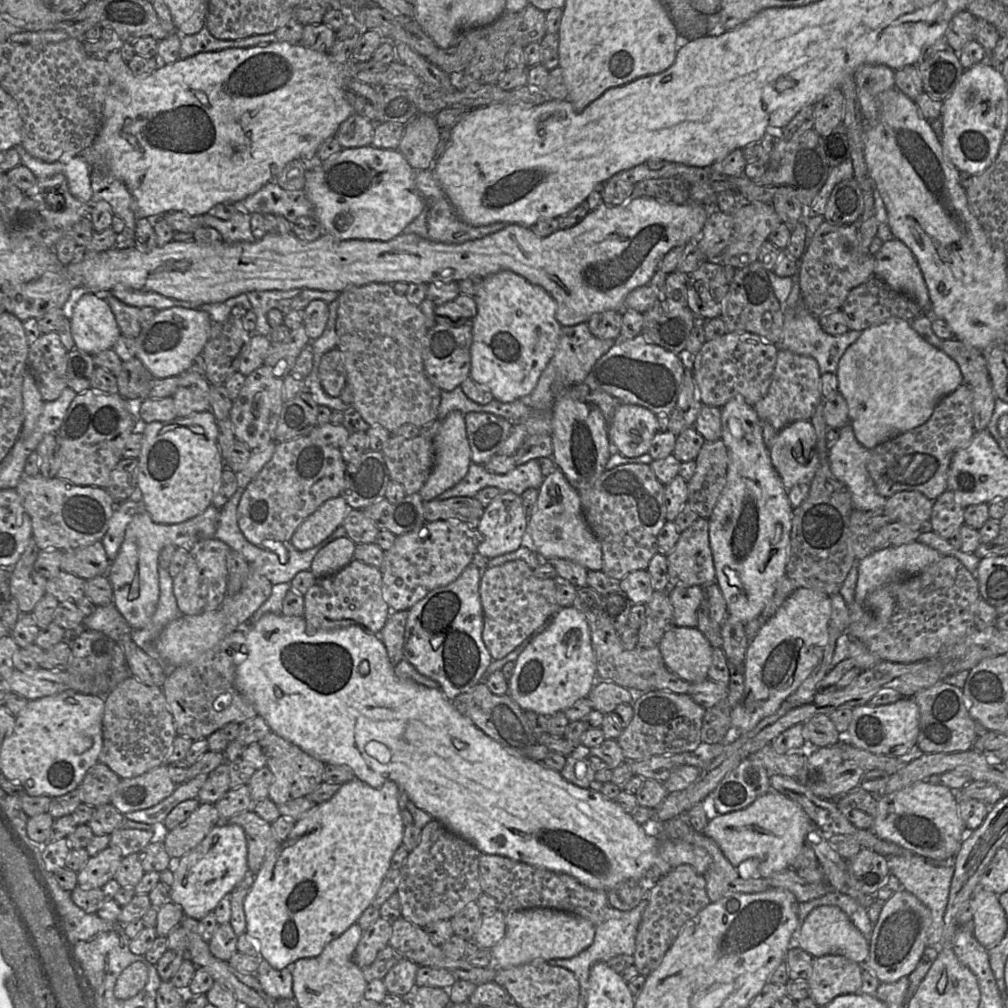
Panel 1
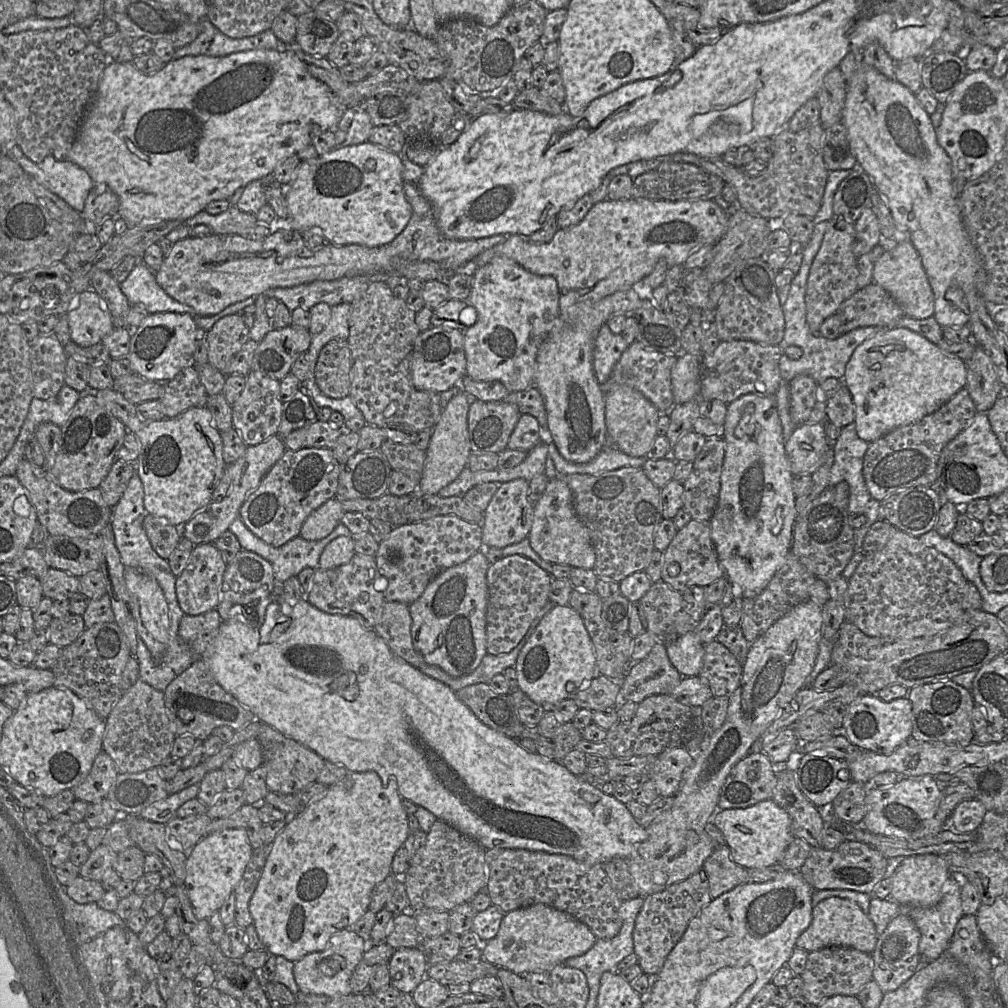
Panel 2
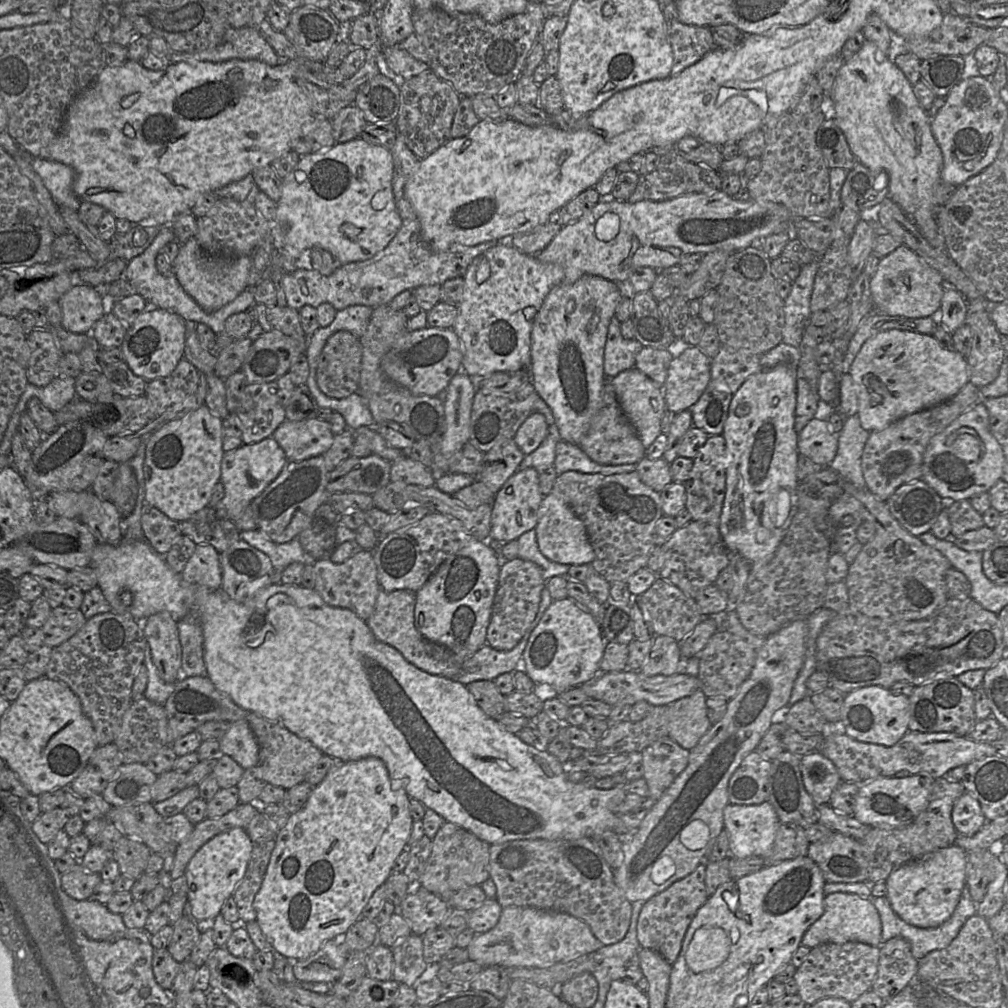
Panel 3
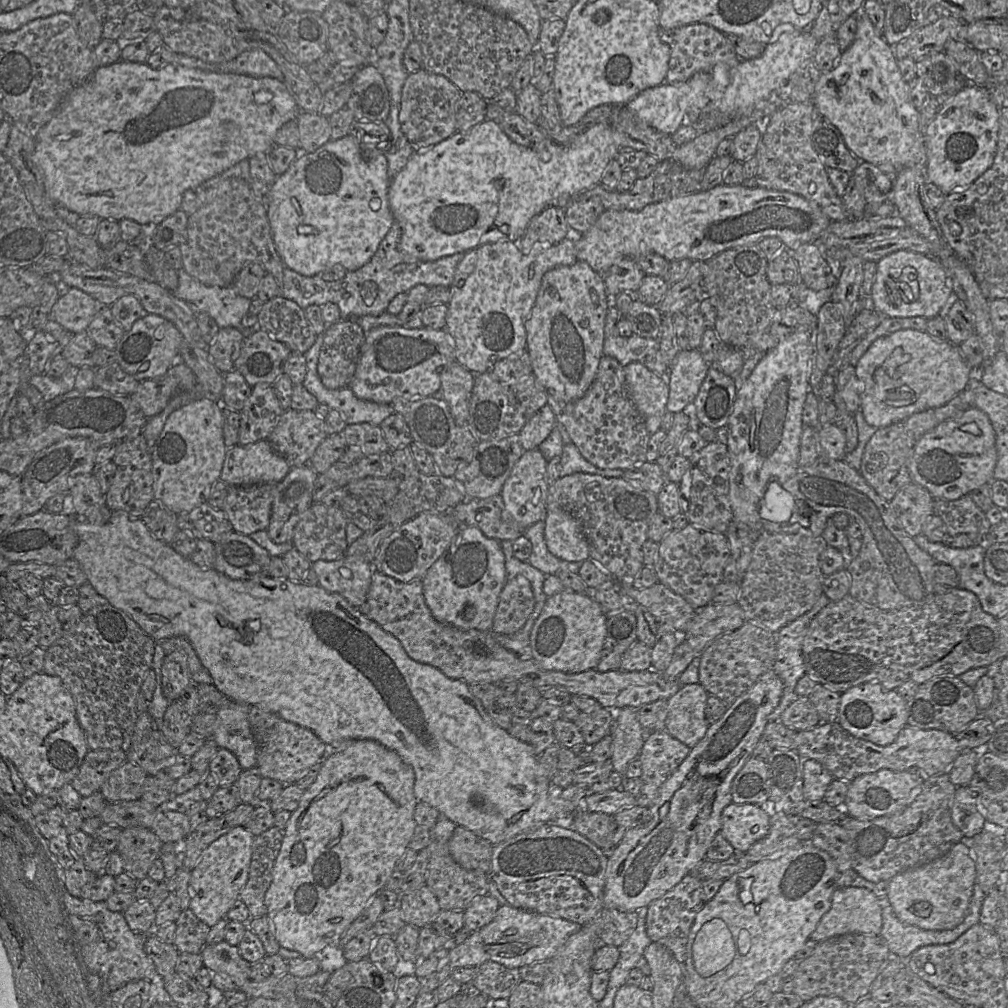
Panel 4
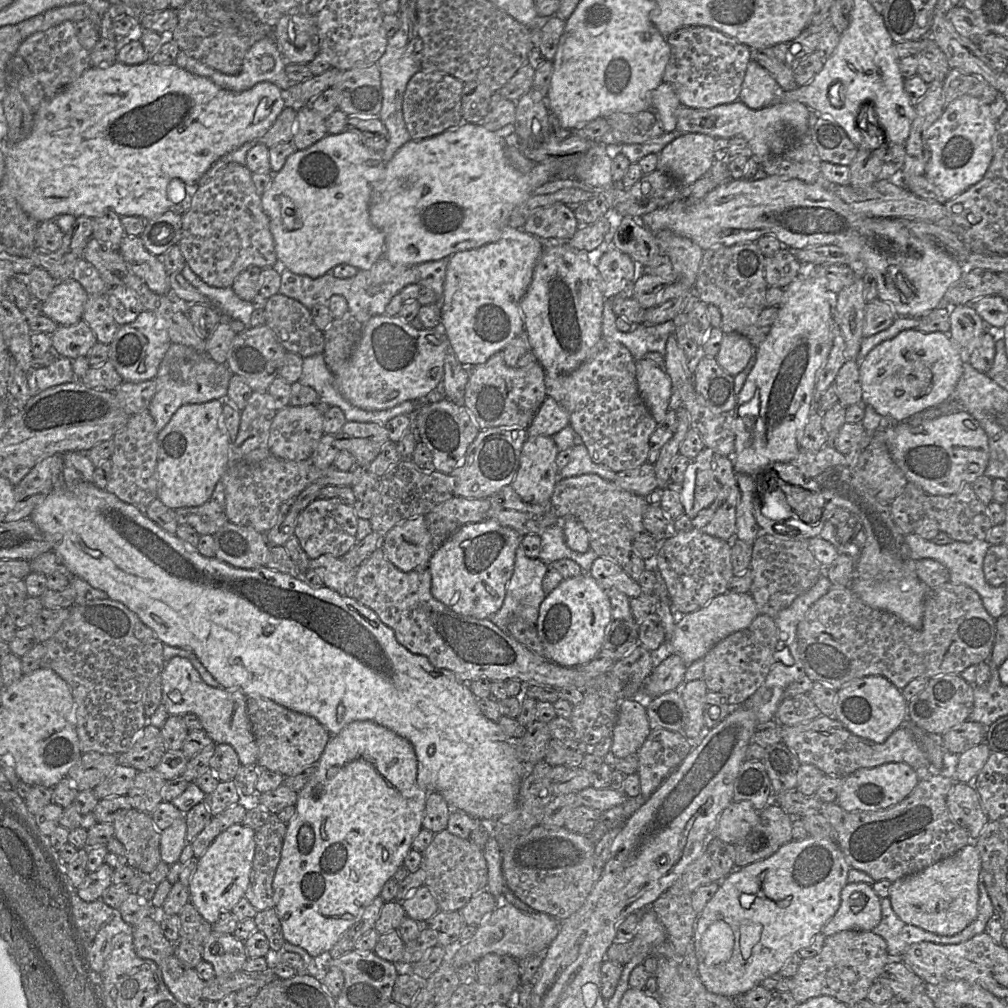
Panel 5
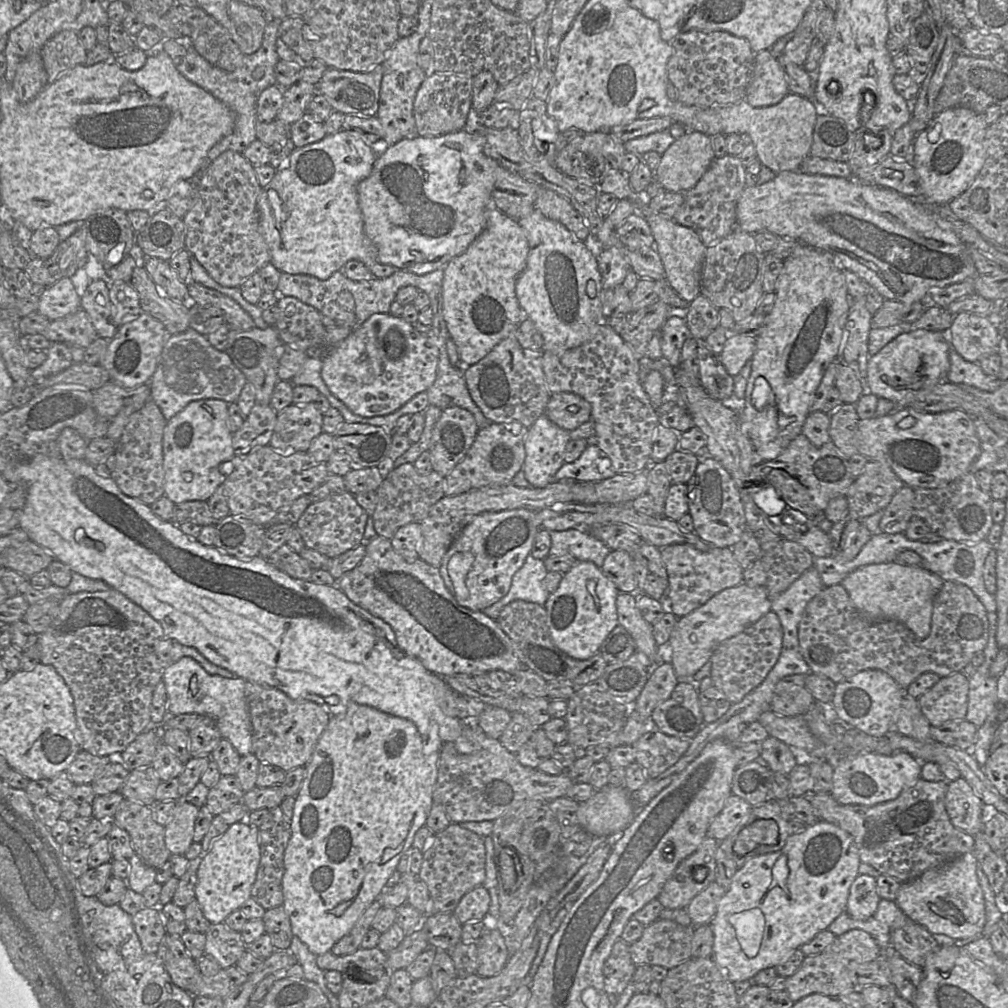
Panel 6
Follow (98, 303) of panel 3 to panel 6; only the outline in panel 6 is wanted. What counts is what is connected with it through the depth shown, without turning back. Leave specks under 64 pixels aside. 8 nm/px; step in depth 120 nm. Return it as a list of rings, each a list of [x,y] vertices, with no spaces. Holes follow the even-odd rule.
[[[64,277],[38,292],[38,313],[50,321],[75,313],[81,308],[81,297],[77,294],[69,277]]]

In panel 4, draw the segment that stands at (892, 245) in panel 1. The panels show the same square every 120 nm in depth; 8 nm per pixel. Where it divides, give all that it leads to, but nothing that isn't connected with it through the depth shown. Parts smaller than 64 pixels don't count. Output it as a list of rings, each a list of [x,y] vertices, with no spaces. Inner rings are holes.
[[[898,250],[877,261],[870,298],[870,305],[882,316],[930,319],[940,314],[948,300],[957,297],[940,262],[918,252]]]

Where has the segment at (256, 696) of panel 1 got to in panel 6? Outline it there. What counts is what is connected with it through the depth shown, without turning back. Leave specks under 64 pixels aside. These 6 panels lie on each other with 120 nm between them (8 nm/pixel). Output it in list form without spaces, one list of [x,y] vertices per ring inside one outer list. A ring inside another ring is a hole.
[[[37,454],[12,472],[2,476],[10,485],[24,484],[27,499],[23,508],[20,524],[29,539],[49,551],[54,559],[67,565],[72,572],[92,579],[106,582],[111,588],[118,590],[131,601],[139,605],[162,626],[164,633],[172,640],[198,650],[211,663],[225,668],[235,676],[247,681],[275,687],[294,699],[304,699],[324,707],[331,716],[340,715],[347,709],[348,703],[354,701],[373,707],[381,712],[412,721],[421,734],[426,754],[439,753],[443,744],[455,743],[462,735],[462,720],[455,717],[455,691],[441,676],[427,671],[422,664],[408,656],[397,644],[396,636],[391,627],[382,619],[353,603],[337,585],[320,585],[309,580],[292,578],[286,573],[270,565],[263,557],[256,556],[250,560],[241,560],[230,556],[214,546],[205,546],[198,540],[184,534],[173,522],[157,517],[149,505],[131,498],[121,492],[115,481],[109,477],[101,477],[95,467],[85,459],[53,458],[45,454]]]

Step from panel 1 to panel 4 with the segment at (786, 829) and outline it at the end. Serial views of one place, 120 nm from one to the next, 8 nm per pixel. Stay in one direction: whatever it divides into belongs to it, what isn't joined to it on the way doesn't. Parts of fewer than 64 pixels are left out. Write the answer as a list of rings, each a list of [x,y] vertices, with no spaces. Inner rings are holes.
[[[731,802],[721,814],[718,833],[732,845],[736,853],[745,853],[769,832],[770,815],[766,806]]]

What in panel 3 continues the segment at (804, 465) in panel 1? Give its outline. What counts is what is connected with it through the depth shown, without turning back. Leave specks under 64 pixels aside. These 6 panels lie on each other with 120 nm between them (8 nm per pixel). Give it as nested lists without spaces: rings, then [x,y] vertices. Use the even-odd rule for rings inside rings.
[[[814,417],[798,433],[799,454],[807,456],[819,467],[828,467],[837,449],[837,435],[831,431],[826,417]]]

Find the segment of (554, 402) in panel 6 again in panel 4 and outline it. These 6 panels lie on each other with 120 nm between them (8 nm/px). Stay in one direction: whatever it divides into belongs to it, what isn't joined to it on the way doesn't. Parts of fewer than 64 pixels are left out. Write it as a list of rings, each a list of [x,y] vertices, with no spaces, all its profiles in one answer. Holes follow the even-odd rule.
[[[546,404],[530,418],[519,432],[520,444],[524,451],[538,448],[556,425],[555,413]]]

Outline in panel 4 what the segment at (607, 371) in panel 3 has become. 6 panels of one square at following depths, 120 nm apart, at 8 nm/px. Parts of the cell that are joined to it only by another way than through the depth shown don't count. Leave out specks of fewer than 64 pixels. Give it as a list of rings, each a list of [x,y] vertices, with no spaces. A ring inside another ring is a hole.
[[[614,299],[610,300],[605,322],[605,336],[603,354],[615,358],[623,367],[635,361],[643,361],[646,356],[659,350],[659,340],[644,338],[632,333],[630,337],[622,337],[617,328],[620,319],[620,311],[614,305]]]

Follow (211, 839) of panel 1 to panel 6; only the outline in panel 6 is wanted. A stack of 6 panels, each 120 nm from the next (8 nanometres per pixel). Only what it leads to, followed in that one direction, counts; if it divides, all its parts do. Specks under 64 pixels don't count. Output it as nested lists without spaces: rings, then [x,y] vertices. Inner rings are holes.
[[[246,820],[234,823],[213,842],[208,852],[202,854],[201,864],[196,872],[195,899],[211,924],[223,923],[251,897],[260,862],[258,829],[259,826]]]

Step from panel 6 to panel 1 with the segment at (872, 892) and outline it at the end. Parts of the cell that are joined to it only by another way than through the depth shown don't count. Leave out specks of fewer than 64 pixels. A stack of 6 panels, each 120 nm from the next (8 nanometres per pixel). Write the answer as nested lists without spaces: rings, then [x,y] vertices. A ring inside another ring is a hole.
[[[823,905],[813,909],[800,924],[792,945],[797,945],[814,958],[824,955],[841,955],[862,965],[865,965],[870,948],[869,941],[849,917],[839,907],[832,905]]]

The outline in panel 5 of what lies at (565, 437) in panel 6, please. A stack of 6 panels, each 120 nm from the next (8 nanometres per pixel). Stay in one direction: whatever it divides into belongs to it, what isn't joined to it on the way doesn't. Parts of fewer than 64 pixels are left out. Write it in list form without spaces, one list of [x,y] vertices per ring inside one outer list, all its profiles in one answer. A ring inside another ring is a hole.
[[[538,435],[527,438],[518,471],[511,483],[524,502],[537,505],[549,503],[559,480],[558,453],[552,437]]]

